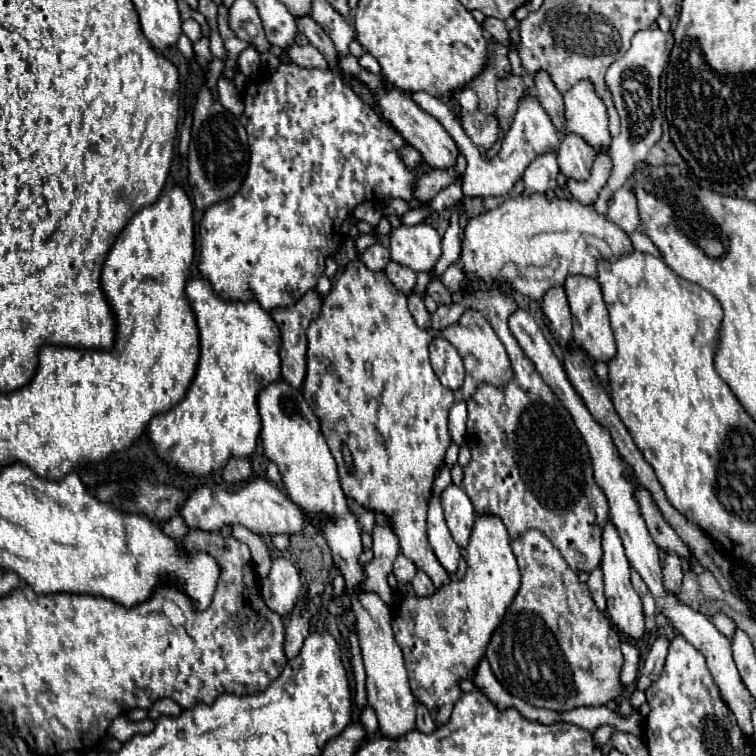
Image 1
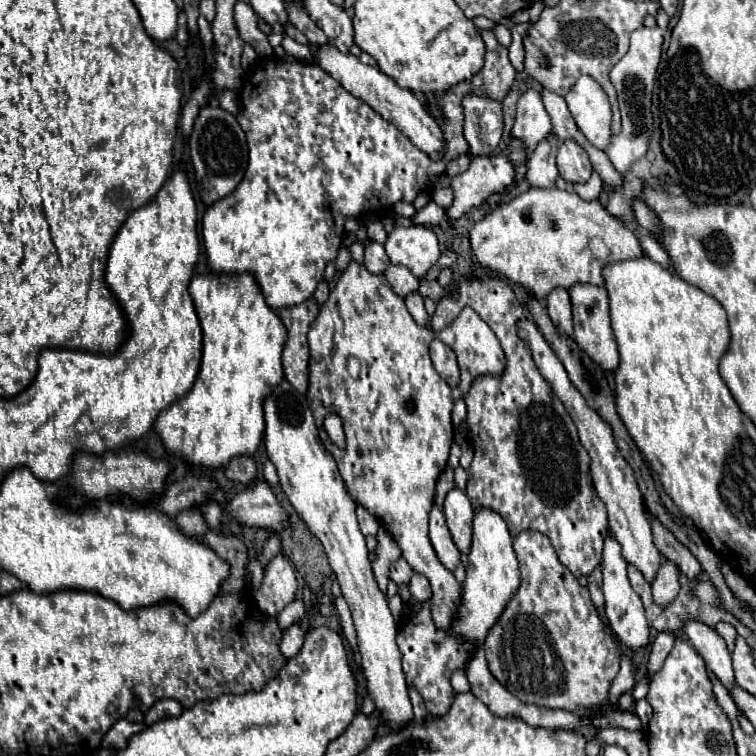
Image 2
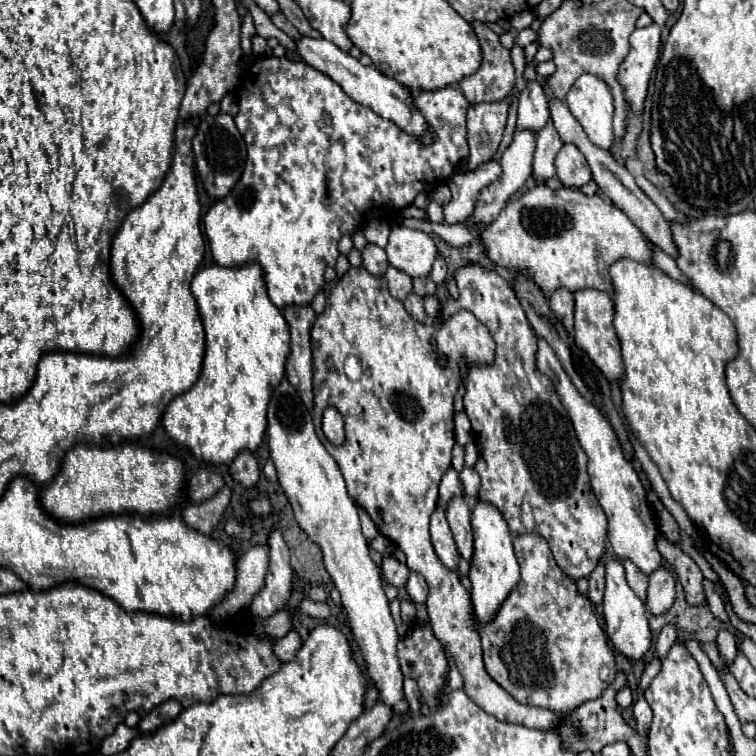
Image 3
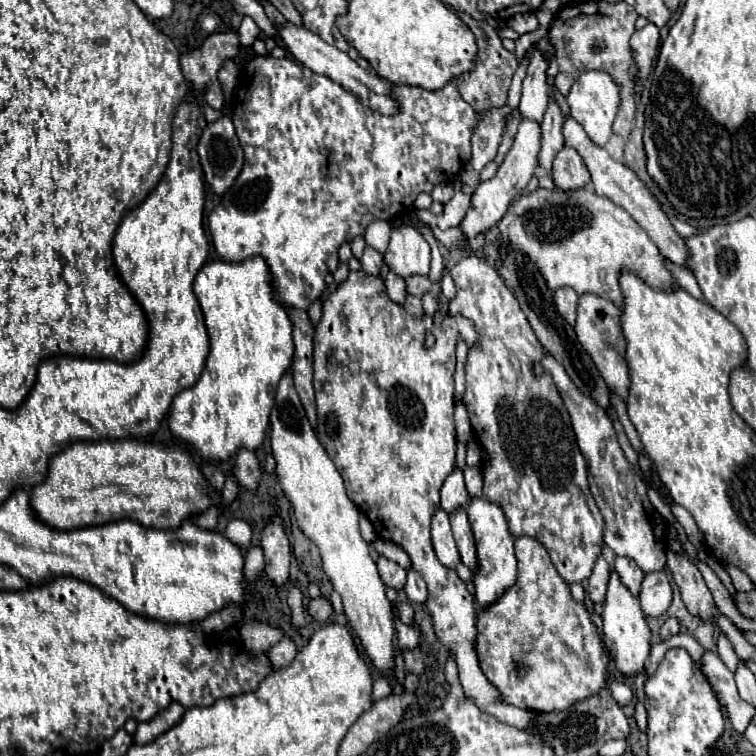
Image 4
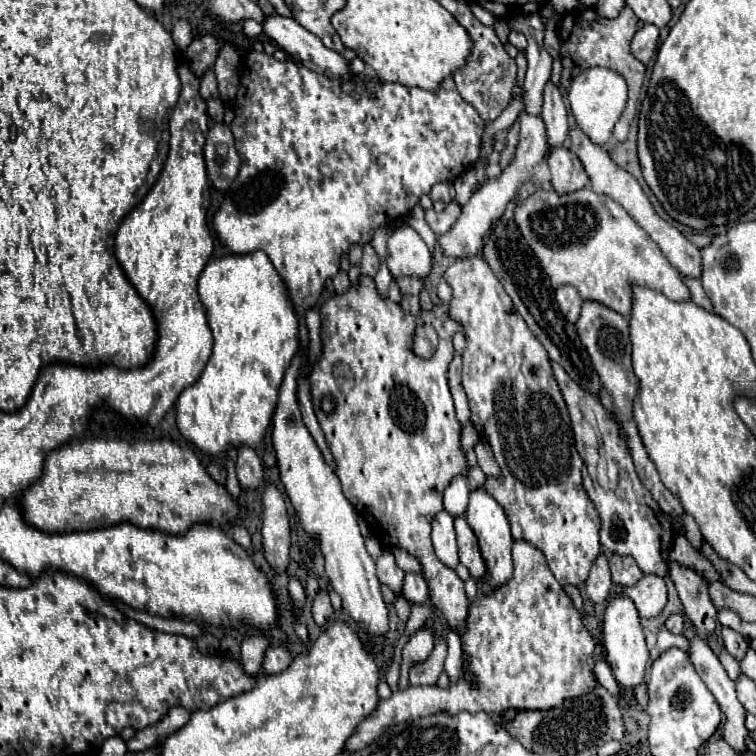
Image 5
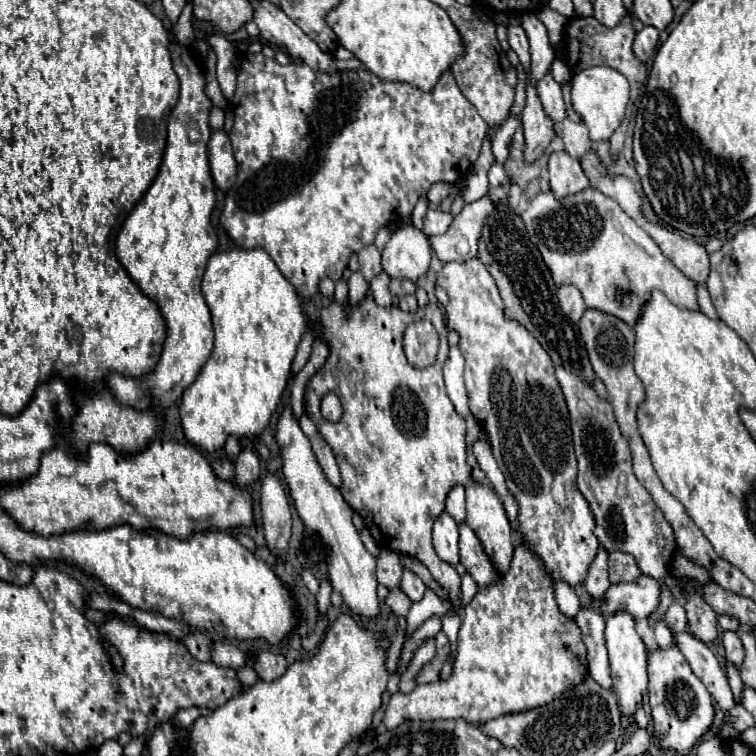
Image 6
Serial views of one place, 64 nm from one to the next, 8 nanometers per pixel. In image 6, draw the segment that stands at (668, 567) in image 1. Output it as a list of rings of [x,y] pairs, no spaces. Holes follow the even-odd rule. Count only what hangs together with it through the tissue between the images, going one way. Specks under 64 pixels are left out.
[[[640,576],[636,582],[614,584],[600,600],[600,610],[610,616],[620,608],[628,608],[634,620],[648,618],[660,604],[660,582],[652,576]]]

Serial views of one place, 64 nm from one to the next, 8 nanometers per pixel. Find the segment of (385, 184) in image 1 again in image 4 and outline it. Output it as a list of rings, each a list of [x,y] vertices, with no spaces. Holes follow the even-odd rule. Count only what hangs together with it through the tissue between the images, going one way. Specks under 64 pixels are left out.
[[[256,56],[252,62],[248,62],[244,76],[240,80],[238,88],[238,104],[232,114],[232,122],[236,126],[236,134],[240,138],[240,144],[244,148],[244,168],[232,188],[222,196],[220,204],[210,212],[208,216],[208,228],[210,228],[210,238],[214,244],[216,254],[224,262],[240,262],[252,256],[262,256],[270,268],[272,276],[272,286],[274,286],[274,298],[292,308],[304,308],[308,306],[322,294],[326,282],[324,276],[326,272],[334,272],[338,266],[338,248],[342,242],[350,242],[356,236],[364,236],[364,230],[370,222],[374,220],[390,221],[400,213],[410,212],[414,208],[414,200],[420,192],[432,192],[436,184],[450,182],[452,178],[458,176],[460,168],[468,162],[468,136],[472,136],[472,124],[476,124],[476,110],[462,100],[456,82],[448,82],[440,90],[424,90],[424,88],[410,88],[410,86],[394,86],[392,96],[400,102],[400,110],[396,116],[382,116],[376,110],[364,108],[356,96],[350,92],[344,92],[340,84],[332,82],[328,76],[316,74],[310,68],[302,66],[296,60],[290,58],[274,58],[274,56]]]

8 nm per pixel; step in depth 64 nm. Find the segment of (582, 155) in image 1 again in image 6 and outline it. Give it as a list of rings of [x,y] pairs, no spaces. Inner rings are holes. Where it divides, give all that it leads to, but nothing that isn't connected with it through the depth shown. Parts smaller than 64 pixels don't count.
[[[552,152],[548,160],[550,186],[556,198],[570,196],[572,192],[580,192],[590,186],[590,180],[582,172],[582,166],[568,152]]]

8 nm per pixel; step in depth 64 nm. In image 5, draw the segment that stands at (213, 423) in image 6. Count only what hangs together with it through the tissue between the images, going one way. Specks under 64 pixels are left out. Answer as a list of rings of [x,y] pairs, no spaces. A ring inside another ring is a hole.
[[[252,252],[246,256],[226,254],[210,260],[198,278],[198,294],[208,314],[214,348],[198,382],[182,390],[176,400],[176,426],[186,440],[210,456],[220,456],[228,452],[228,448],[244,444],[256,448],[270,424],[284,372],[298,350],[294,306],[282,278],[264,252]]]

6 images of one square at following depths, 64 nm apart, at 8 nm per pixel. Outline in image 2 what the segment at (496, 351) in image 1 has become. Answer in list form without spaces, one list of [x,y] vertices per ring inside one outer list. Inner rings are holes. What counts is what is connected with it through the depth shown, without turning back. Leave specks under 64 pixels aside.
[[[464,308],[450,326],[438,332],[438,338],[458,354],[460,366],[478,366],[482,360],[484,374],[500,376],[504,372],[504,350],[490,326],[472,308]]]

